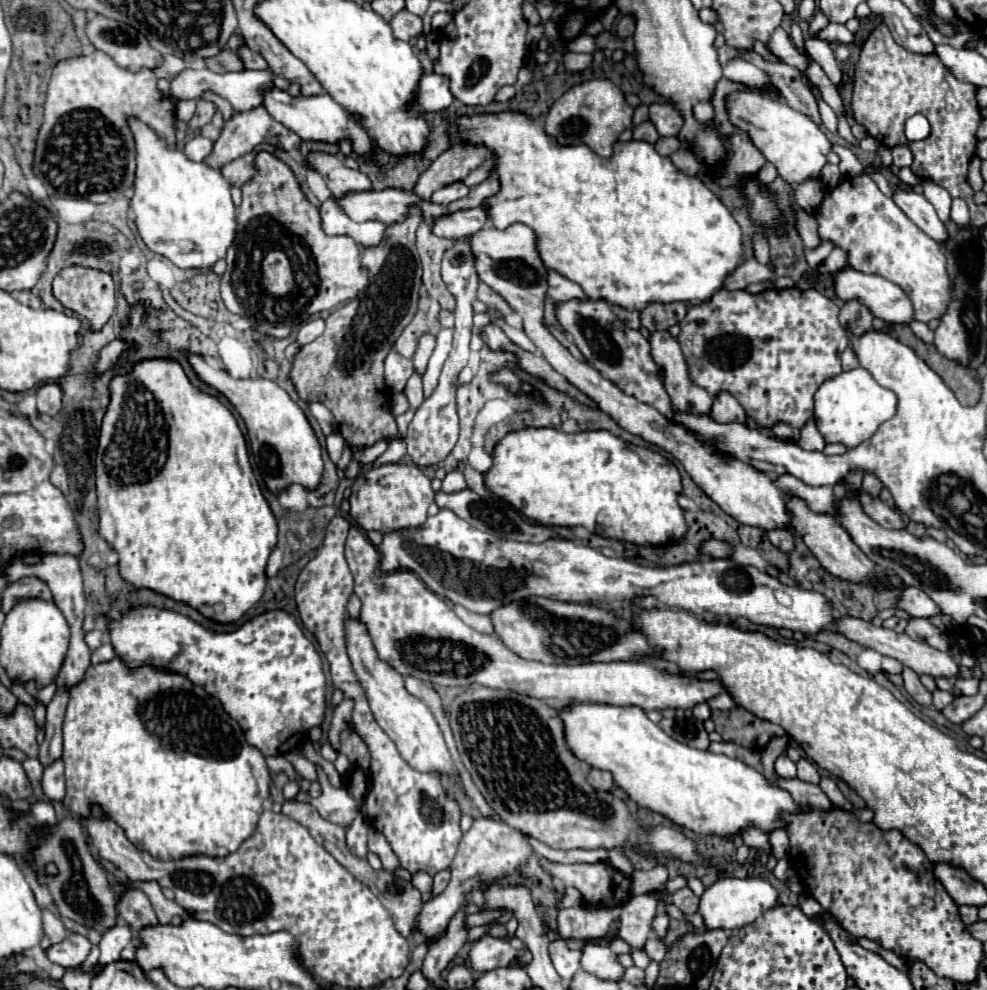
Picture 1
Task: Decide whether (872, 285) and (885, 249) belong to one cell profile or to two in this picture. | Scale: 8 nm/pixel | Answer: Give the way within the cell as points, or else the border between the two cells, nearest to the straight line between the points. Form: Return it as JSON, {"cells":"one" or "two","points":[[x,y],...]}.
{"cells":"two","points":[[847,267],[857,272],[863,272],[863,274],[882,276],[893,282],[893,284],[899,285],[899,288],[906,292],[913,305],[914,321]]}

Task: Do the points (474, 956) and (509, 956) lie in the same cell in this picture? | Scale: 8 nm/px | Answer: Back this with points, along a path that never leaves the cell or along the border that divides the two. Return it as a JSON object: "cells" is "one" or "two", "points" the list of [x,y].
{"cells":"one","points":[[505,948]]}

